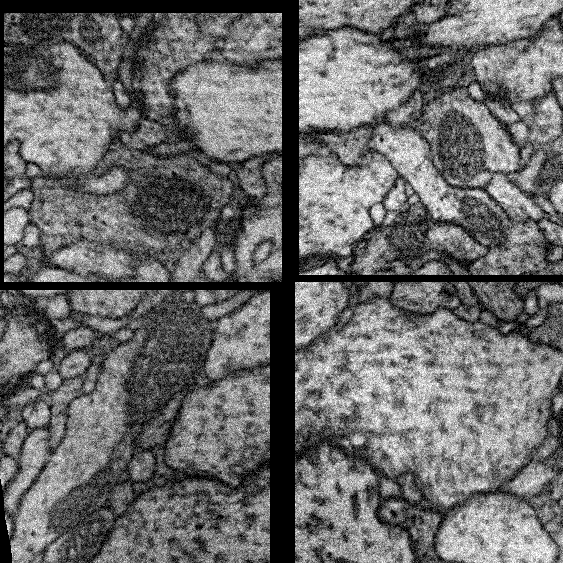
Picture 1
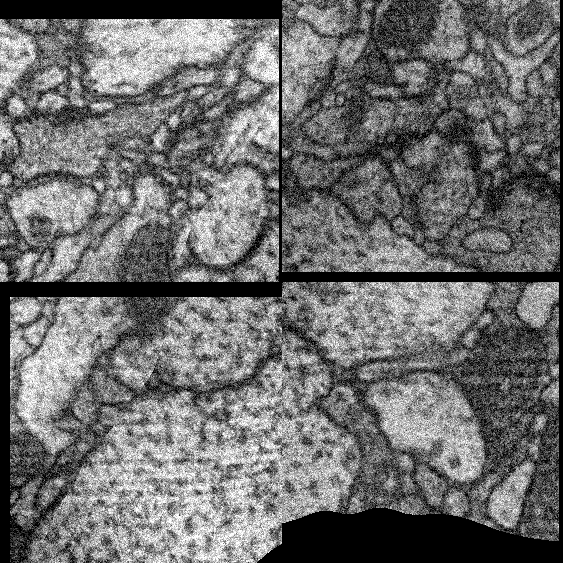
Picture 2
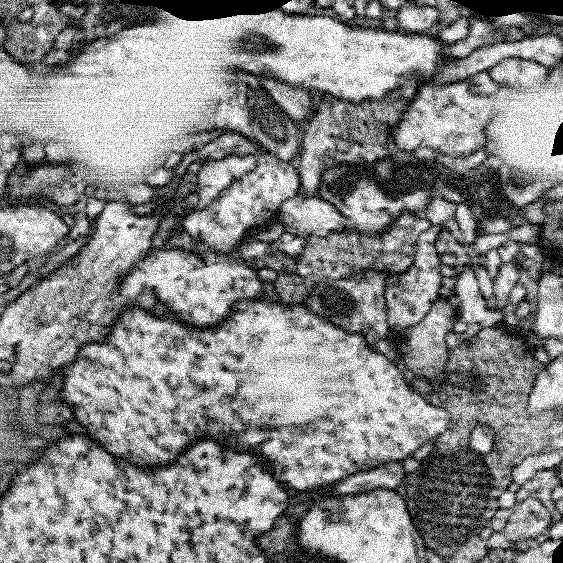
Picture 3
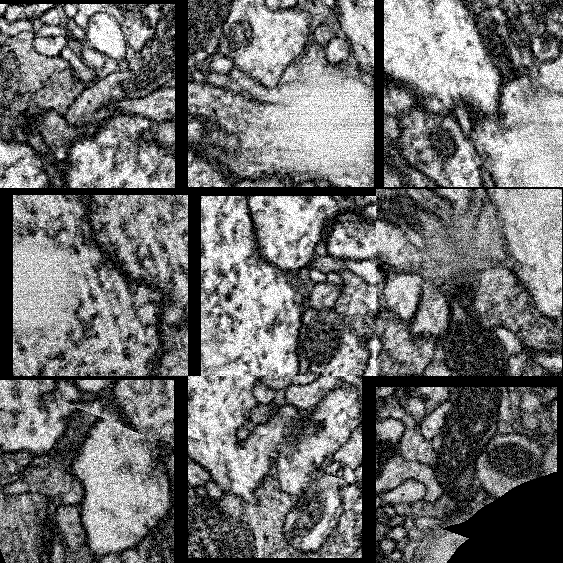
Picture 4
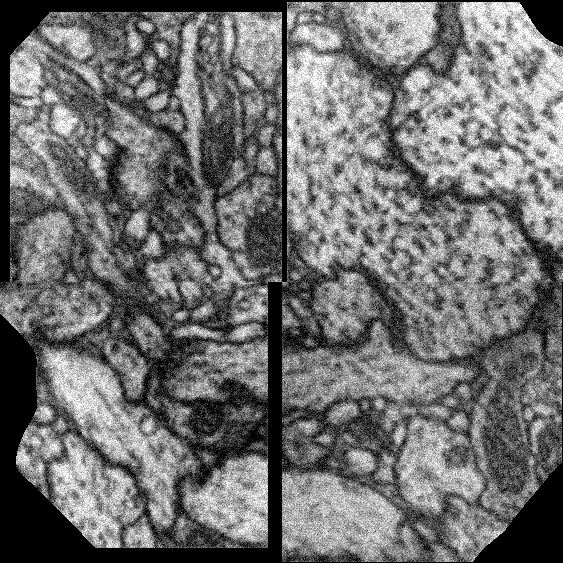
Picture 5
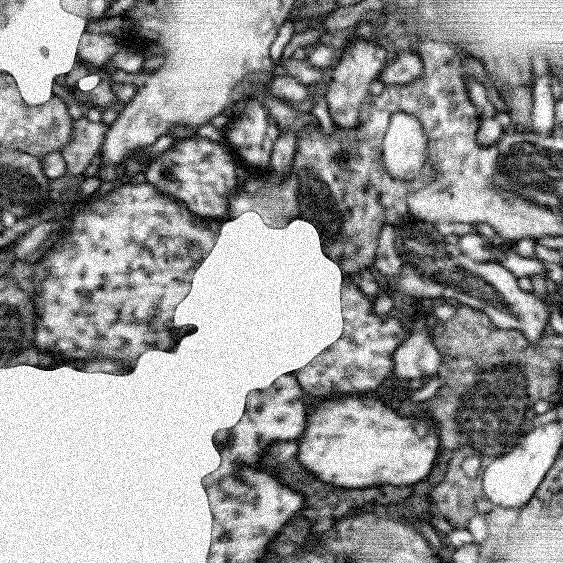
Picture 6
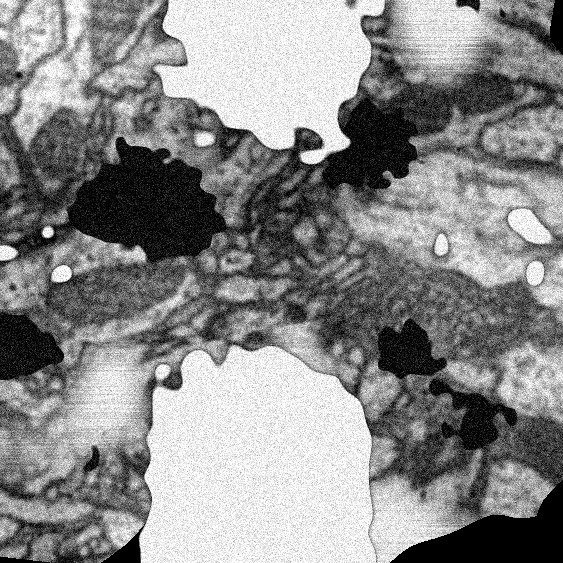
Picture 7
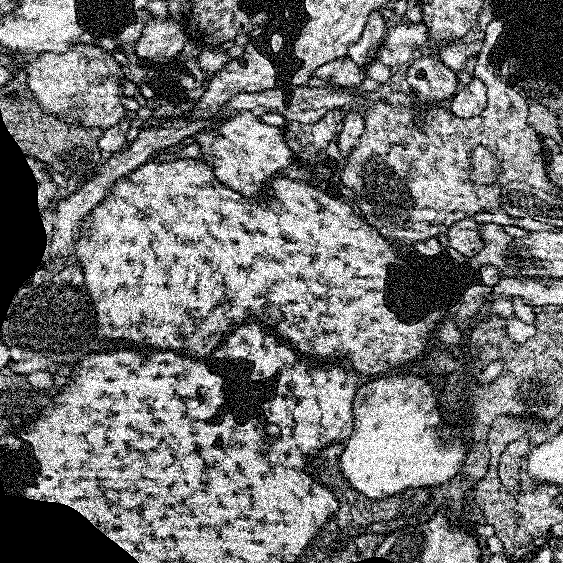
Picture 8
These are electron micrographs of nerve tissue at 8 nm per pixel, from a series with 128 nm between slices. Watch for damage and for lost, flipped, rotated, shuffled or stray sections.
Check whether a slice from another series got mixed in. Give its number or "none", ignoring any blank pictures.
7

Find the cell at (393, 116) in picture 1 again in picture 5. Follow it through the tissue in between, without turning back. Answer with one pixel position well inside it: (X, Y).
(133, 367)

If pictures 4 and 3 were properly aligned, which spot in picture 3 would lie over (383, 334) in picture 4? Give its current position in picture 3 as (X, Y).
(368, 238)

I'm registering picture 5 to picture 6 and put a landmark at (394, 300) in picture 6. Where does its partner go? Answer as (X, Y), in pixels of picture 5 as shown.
(266, 128)

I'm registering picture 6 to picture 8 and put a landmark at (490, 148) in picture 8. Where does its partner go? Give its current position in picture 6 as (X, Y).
(414, 123)

